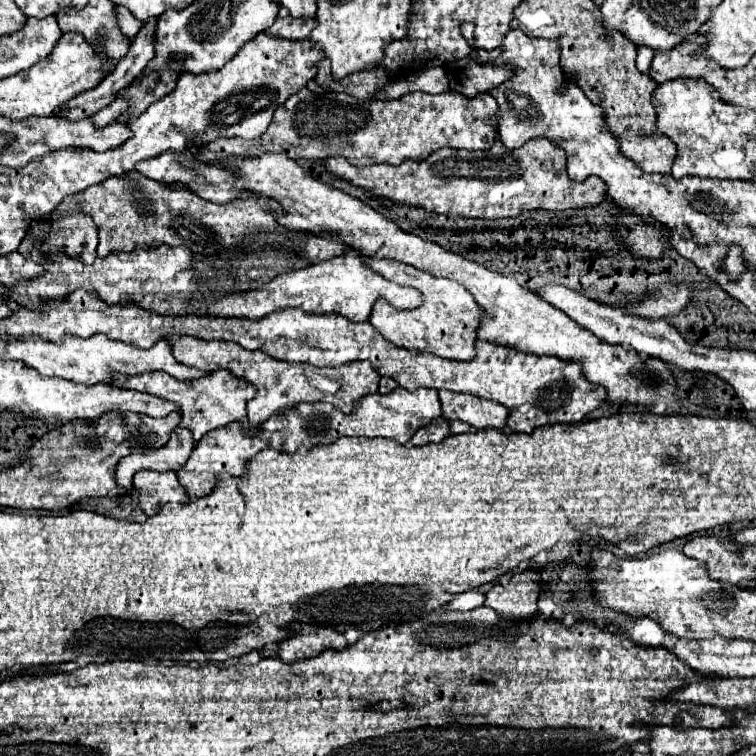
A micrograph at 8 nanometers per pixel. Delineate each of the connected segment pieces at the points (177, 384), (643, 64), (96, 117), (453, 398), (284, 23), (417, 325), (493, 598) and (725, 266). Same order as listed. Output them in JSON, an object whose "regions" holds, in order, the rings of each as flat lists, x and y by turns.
{"regions":[[[226,369,210,371,204,377,194,379,194,381,178,381,170,375,166,375,164,371,148,371,142,375,136,375,136,377,132,377,132,385,128,385,128,381,130,381,130,377,114,375,112,383,120,385,120,387,132,387,132,389,142,391,142,393,158,395,160,399,166,399,170,403,178,403,180,415,184,417,184,427,188,427,194,433,196,441,200,441,208,431,218,429,218,427,226,427,232,421,244,423,246,431,250,435,254,435,254,431,256,431,256,427,248,425,248,417,246,417,246,401,254,397,256,387,252,383,232,375]],[[638,47,638,69,642,73,650,73,650,65,654,59,654,51,648,47]],[[116,97,108,107,100,109,98,113,94,113,94,115,90,117,90,121,92,121,94,127,98,127,98,129,100,129,100,127,106,127,106,125,118,121,118,117,120,117,122,113,126,113,128,107,130,107,130,101,126,101,126,99,122,99,122,97]],[[439,390,442,417,460,419,474,429,502,429,506,425,506,407,473,395]],[[282,15,264,33,274,37,286,37,292,41,302,41,302,39,308,39,314,27,316,27,316,19,294,19,290,15]],[[360,255,360,259,366,263,366,267,370,267,372,271,378,271,384,279,394,281,398,285,414,287,424,297,424,303,420,307,406,309,406,311,398,311,396,307,390,307,386,299,378,299,372,307,370,323,382,337,386,337,398,347,428,351,446,359,472,359,474,357,474,341,476,341,476,329,478,329,482,309,478,307,478,303,474,303,472,295,462,285,450,279,432,277,410,265,394,263,394,259,370,259,366,255]],[[534,571,516,573,506,585,496,583,488,593,484,605,494,609,502,617,532,619,538,615,538,579]],[[732,245,728,255,724,257,722,265,718,267,718,273,726,273,728,279,736,281,742,273,746,273,746,259,742,259,742,249,738,245]]]}

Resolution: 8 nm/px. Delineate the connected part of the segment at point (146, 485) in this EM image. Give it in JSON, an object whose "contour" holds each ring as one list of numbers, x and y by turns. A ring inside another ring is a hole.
{"contour":[[138,471,134,475,134,489,138,491,138,505,146,515,156,515,164,503,188,501,174,471]]}

